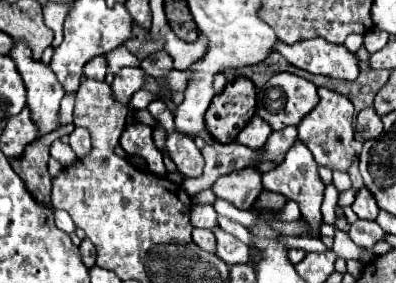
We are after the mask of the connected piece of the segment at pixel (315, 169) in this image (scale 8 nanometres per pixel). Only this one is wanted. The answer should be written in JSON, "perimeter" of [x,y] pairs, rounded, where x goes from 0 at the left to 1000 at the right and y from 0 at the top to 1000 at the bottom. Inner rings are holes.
{"perimeter":[[[750,488],[750,502],[735,516],[730,544],[720,544],[715,580],[705,580],[699,594],[689,594],[684,608],[674,608],[664,622],[664,664],[669,671],[689,671],[689,678],[710,678],[715,693],[725,693],[730,707],[755,714],[760,735],[760,763],[780,784],[780,799],[790,806],[795,834],[806,834],[806,792],[811,792],[811,714],[816,714],[816,671],[821,650],[806,622],[806,587],[801,572],[790,572],[790,544],[780,544],[780,523]]]}

